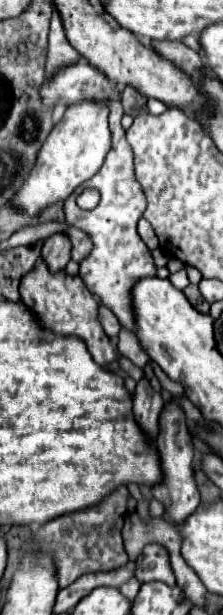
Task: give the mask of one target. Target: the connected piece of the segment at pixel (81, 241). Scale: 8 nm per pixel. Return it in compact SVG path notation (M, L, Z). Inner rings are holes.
M67 228L65 234L69 236L73 248L71 248L71 260L81 262L83 256L87 256L87 252L91 250L91 240L87 240L87 236L83 236L83 232L79 232L77 228Z

